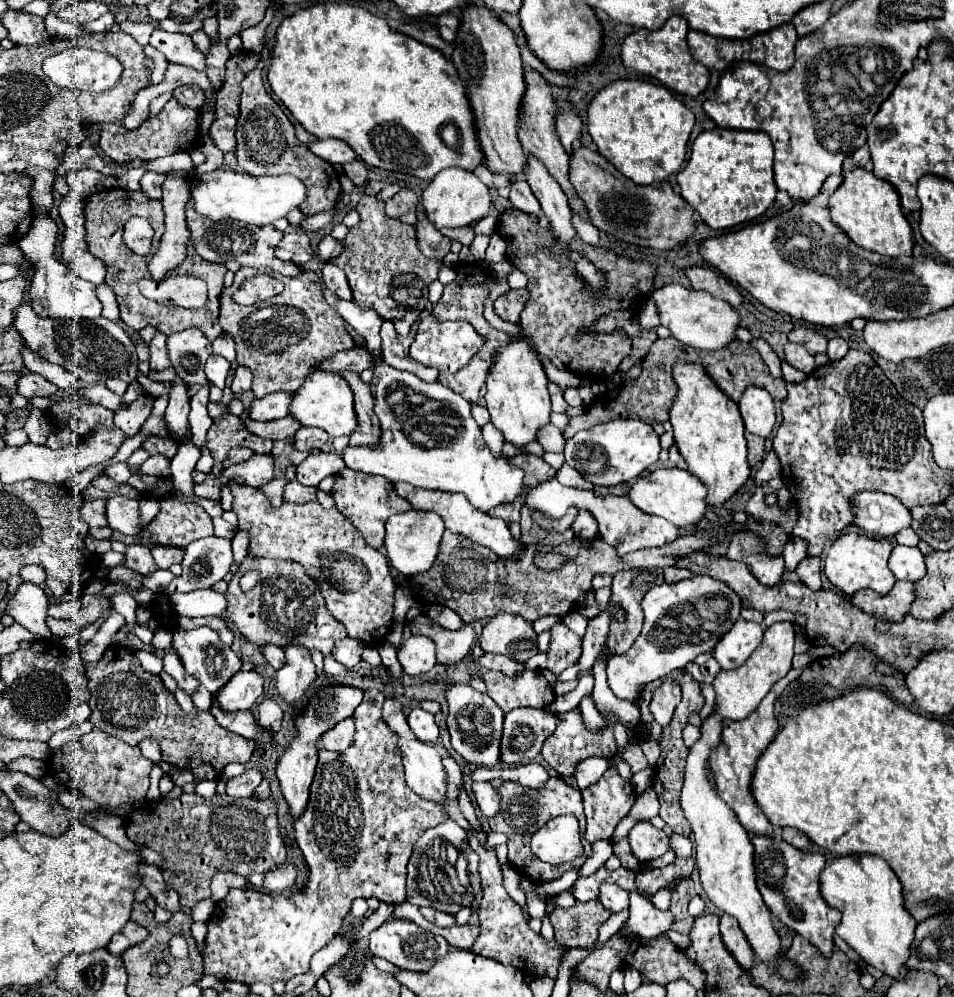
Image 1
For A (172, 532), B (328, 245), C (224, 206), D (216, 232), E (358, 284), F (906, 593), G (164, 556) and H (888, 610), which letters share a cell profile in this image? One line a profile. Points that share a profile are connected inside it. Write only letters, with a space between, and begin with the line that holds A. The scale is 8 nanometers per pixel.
A
B
C
D
E
F H
G

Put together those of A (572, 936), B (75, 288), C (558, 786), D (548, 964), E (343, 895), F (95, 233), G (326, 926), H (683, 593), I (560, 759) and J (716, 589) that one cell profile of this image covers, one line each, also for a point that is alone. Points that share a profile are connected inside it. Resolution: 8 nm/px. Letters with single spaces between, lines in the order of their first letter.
A
B
C
D
E G
F
H J
I

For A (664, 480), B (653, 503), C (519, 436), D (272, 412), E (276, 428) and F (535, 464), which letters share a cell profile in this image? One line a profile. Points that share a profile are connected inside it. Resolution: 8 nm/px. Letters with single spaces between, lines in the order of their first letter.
A B
C
D
E
F

